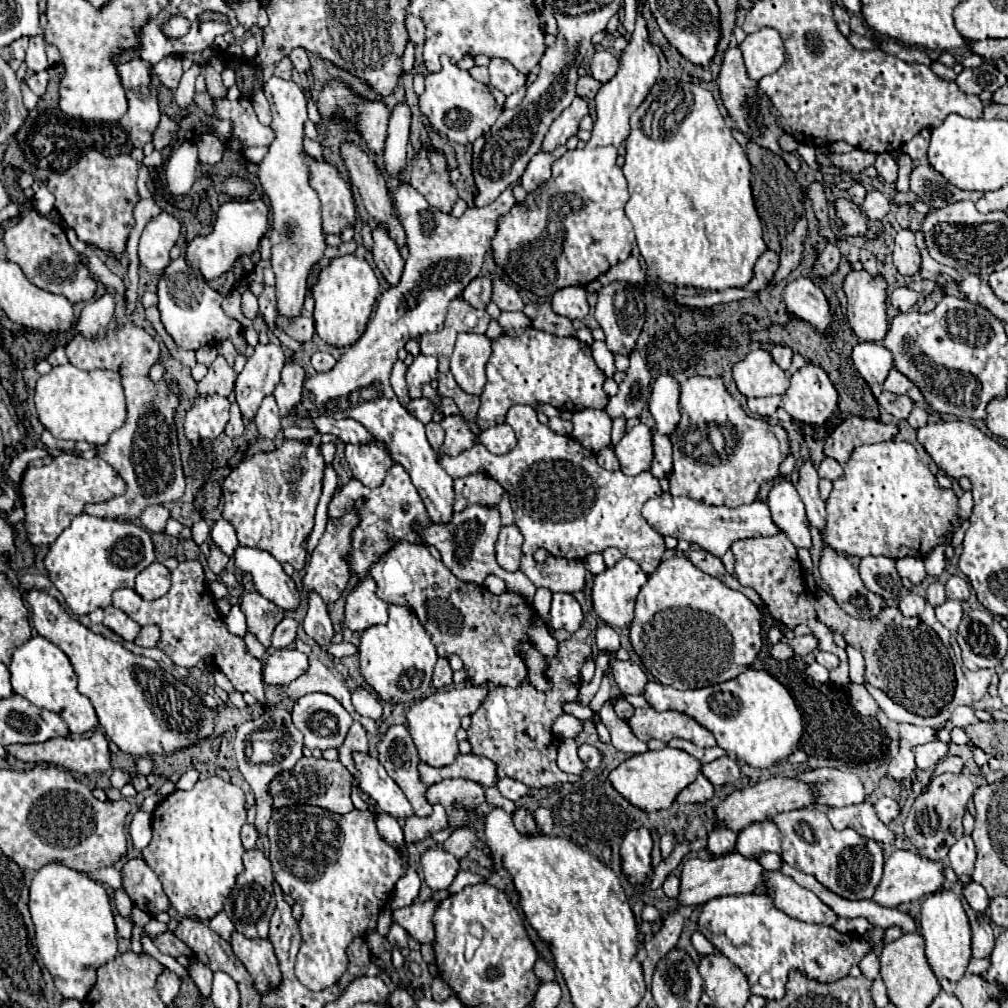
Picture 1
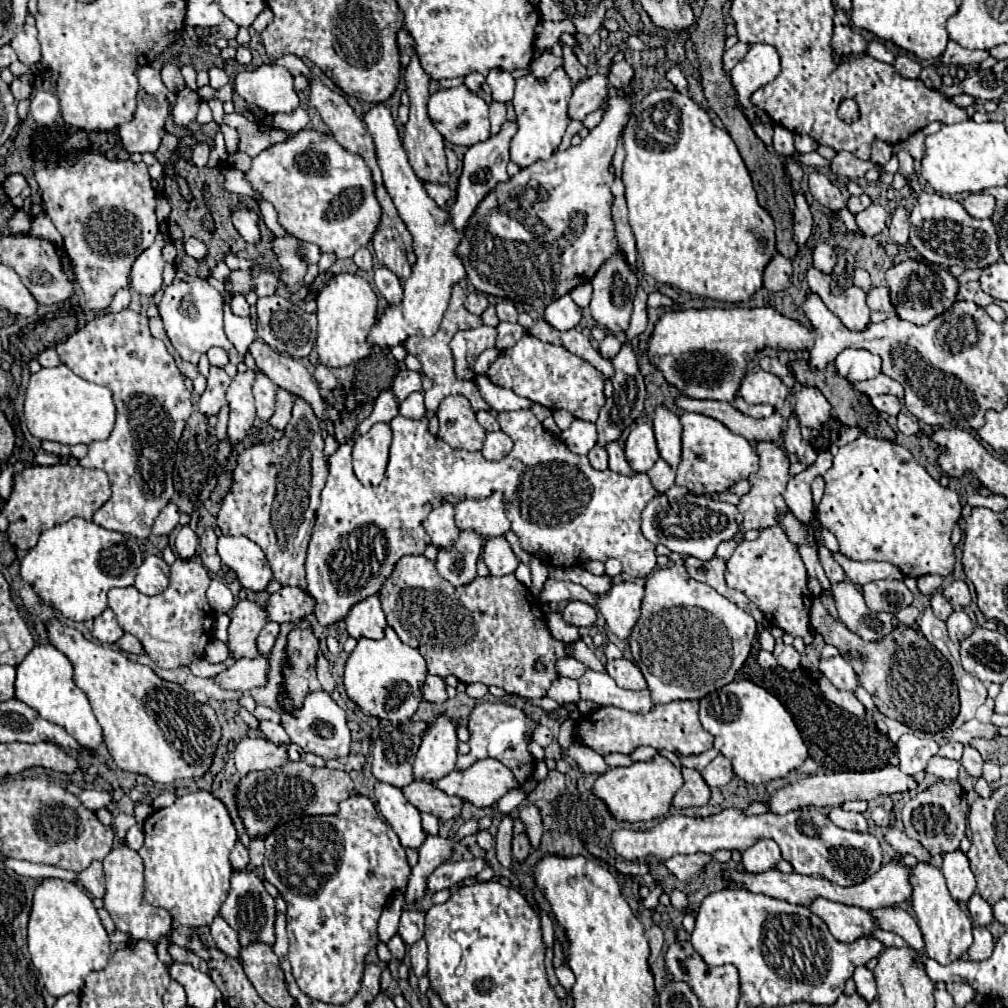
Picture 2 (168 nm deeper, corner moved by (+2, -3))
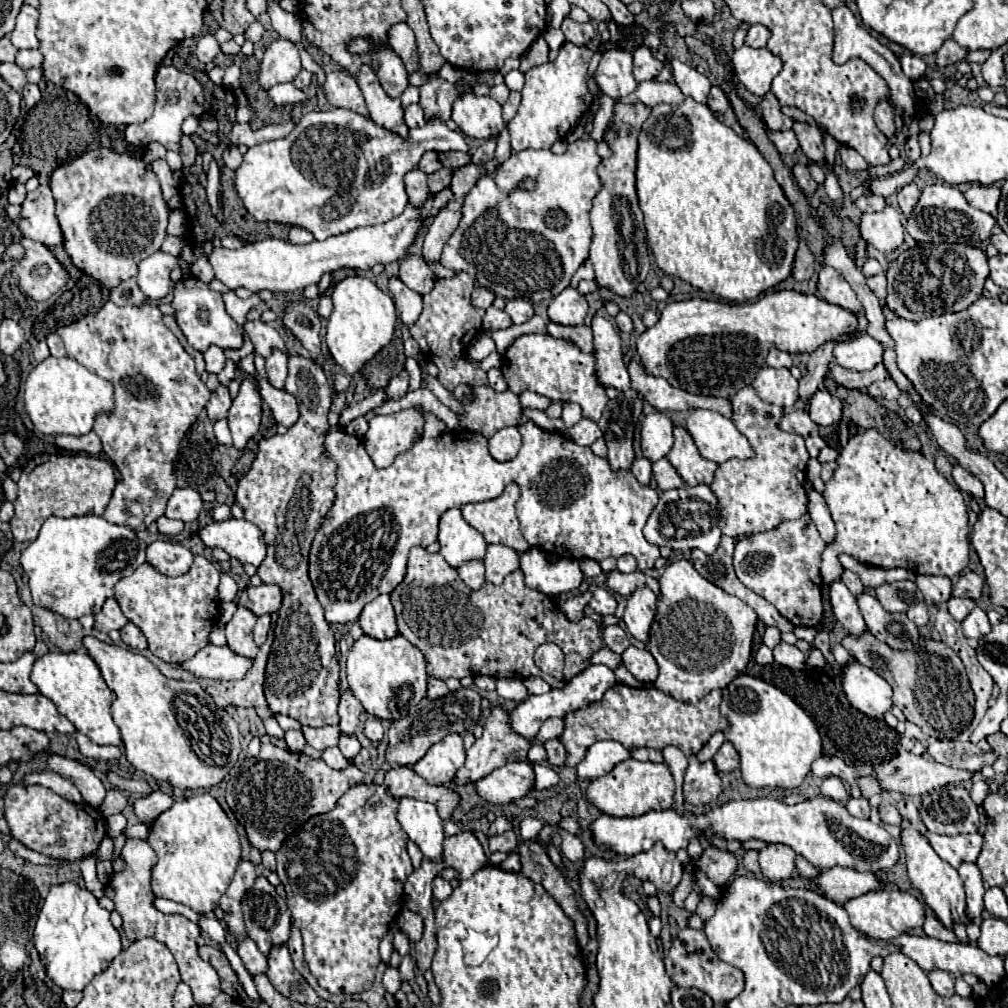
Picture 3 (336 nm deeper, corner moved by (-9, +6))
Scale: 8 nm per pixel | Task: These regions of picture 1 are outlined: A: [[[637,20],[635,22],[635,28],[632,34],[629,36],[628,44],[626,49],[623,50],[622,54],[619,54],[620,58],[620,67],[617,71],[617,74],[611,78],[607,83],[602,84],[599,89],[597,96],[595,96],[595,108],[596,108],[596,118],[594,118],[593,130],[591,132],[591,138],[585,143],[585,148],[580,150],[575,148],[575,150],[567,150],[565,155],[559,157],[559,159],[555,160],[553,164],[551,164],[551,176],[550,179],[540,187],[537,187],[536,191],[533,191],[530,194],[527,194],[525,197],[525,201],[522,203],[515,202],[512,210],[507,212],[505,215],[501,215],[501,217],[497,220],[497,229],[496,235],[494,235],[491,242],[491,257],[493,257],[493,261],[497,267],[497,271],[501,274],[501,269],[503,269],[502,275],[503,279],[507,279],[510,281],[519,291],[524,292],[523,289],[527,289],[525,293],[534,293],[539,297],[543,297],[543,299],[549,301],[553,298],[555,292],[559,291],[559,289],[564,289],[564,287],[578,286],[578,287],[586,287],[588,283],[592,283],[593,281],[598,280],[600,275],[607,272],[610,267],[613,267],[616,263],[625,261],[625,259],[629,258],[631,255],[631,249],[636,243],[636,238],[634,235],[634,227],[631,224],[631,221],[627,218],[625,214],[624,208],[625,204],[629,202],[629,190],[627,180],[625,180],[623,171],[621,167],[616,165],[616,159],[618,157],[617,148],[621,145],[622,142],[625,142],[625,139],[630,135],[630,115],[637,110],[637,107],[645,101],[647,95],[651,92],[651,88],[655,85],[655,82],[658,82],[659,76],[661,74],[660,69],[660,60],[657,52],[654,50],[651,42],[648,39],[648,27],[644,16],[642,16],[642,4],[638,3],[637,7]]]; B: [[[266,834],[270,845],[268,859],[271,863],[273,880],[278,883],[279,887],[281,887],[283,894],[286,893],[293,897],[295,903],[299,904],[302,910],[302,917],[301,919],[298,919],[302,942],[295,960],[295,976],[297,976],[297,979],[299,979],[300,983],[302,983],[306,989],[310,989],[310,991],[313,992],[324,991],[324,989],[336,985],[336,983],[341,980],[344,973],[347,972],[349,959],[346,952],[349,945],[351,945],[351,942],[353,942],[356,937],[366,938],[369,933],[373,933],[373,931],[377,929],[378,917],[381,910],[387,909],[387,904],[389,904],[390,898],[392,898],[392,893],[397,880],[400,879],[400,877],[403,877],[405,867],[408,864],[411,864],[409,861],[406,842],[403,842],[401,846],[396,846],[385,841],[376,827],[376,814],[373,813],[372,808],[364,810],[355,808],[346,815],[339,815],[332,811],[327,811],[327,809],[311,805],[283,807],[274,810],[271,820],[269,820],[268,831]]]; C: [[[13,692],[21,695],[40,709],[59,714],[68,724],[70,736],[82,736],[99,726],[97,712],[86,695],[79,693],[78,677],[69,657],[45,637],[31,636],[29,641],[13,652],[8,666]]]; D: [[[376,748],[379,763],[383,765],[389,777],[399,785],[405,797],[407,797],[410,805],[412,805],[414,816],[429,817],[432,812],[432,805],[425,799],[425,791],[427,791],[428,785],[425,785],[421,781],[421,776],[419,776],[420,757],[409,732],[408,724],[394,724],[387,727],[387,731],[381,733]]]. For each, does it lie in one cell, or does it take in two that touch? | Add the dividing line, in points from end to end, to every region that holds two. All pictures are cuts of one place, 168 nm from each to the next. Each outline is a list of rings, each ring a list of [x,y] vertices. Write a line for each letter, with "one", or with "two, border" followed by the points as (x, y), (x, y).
A: one
B: one
C: one
D: one

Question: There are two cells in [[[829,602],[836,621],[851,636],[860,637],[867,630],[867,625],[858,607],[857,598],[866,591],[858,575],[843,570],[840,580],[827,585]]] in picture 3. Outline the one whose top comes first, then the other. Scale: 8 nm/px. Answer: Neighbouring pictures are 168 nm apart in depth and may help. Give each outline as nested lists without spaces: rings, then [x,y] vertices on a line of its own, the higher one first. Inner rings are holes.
[[[843,570],[843,573],[840,577],[843,585],[846,585],[846,588],[849,589],[850,593],[854,595],[854,597],[858,598],[861,593],[866,591],[864,588],[864,584],[858,575],[854,572],[850,572],[849,570]]]
[[[841,580],[827,585],[829,602],[836,621],[851,636],[860,637],[867,630],[867,625],[858,607],[857,598],[850,593]]]

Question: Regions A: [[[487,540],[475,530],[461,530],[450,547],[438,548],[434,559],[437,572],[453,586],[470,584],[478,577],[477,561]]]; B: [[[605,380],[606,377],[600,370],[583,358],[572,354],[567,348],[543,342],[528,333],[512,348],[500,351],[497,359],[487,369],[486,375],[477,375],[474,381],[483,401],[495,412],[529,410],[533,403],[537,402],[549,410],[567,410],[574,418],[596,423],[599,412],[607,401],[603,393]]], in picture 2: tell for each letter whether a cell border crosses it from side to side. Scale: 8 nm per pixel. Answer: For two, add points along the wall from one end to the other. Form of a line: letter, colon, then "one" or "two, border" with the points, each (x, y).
A: one
B: two, border (485, 375), (497, 385), (512, 389), (519, 396), (528, 397), (533, 402)

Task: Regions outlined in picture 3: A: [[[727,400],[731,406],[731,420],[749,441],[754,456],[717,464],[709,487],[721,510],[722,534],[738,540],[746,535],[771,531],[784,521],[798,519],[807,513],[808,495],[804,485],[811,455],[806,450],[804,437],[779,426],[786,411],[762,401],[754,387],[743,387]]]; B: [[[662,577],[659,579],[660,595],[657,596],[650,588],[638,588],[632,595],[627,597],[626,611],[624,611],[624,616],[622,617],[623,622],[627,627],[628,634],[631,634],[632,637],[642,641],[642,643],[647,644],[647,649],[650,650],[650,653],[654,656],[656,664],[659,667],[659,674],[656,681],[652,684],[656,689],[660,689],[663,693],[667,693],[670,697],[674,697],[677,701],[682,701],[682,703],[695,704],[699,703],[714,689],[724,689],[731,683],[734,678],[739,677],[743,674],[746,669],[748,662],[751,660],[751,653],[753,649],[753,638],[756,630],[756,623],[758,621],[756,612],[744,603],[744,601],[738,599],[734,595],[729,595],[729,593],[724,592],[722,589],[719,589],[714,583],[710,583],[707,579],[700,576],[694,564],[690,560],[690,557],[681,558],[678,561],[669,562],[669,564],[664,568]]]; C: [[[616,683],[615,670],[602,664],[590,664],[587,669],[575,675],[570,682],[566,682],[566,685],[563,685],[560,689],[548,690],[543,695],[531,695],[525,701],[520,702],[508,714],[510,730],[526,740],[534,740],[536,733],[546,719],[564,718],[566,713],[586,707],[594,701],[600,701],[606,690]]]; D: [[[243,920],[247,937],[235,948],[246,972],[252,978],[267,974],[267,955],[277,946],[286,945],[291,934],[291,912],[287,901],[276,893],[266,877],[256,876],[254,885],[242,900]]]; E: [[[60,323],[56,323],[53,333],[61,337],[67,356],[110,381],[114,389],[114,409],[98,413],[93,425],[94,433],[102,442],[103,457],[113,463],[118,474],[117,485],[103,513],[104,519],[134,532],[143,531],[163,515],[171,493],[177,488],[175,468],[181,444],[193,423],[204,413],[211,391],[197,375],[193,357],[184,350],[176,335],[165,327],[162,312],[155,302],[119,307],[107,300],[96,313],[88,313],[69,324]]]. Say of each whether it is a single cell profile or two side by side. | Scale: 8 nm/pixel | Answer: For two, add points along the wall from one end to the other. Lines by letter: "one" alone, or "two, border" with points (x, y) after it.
A: one
B: two, border (657, 596), (656, 611), (649, 628), (648, 643)
C: one
D: two, border (247, 937), (257, 947), (266, 956)
E: one

